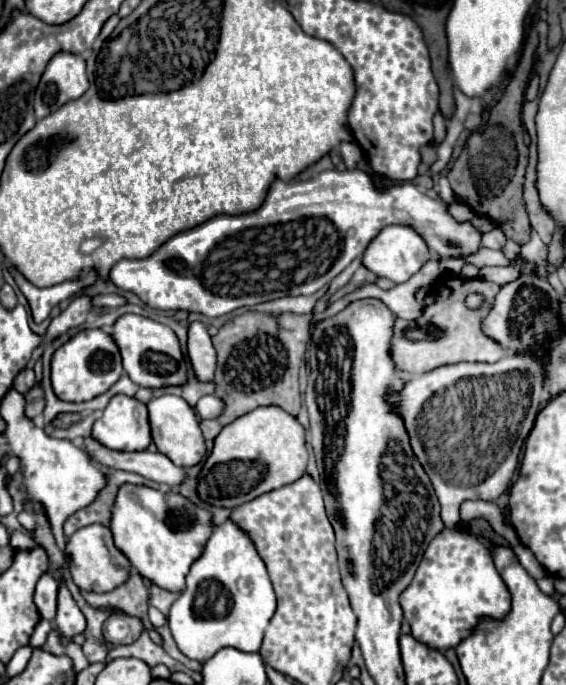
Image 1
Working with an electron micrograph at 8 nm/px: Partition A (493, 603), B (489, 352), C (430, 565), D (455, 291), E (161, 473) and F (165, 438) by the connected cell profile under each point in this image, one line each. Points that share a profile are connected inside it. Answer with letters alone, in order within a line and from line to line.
A C
B D
E
F

